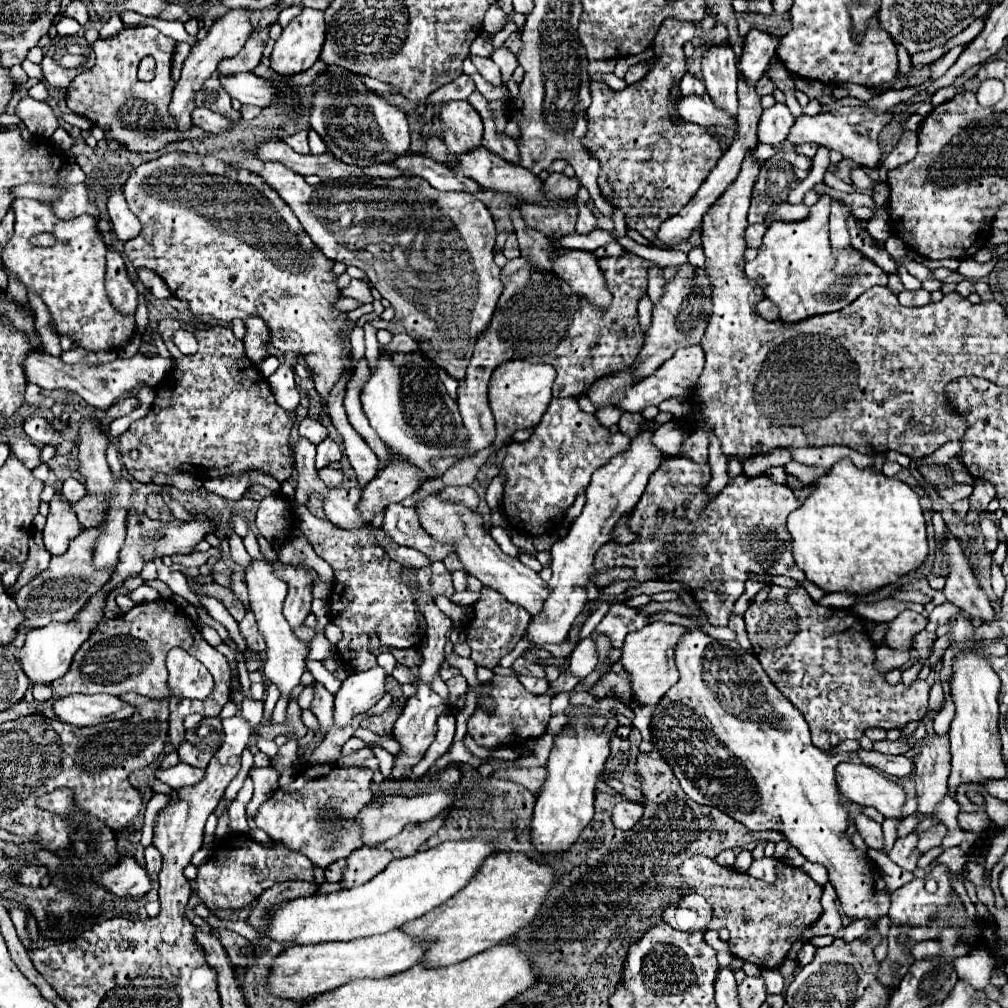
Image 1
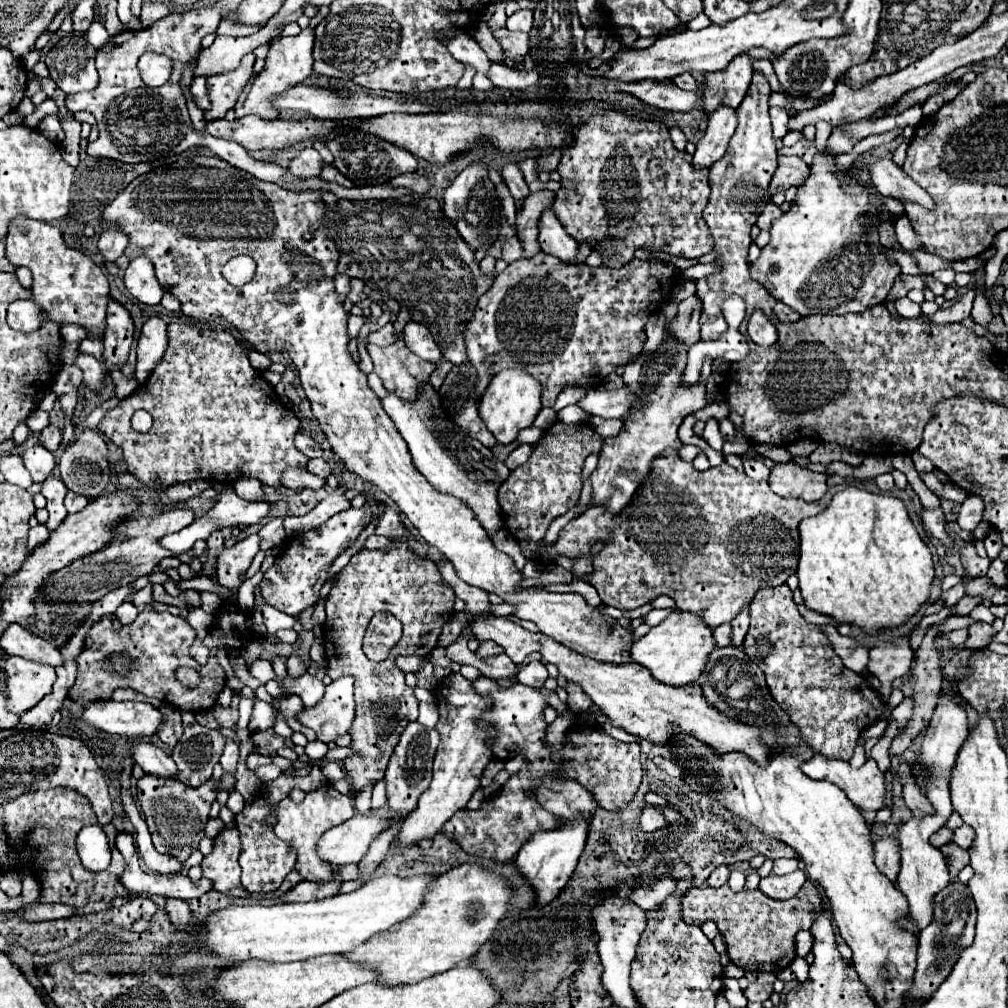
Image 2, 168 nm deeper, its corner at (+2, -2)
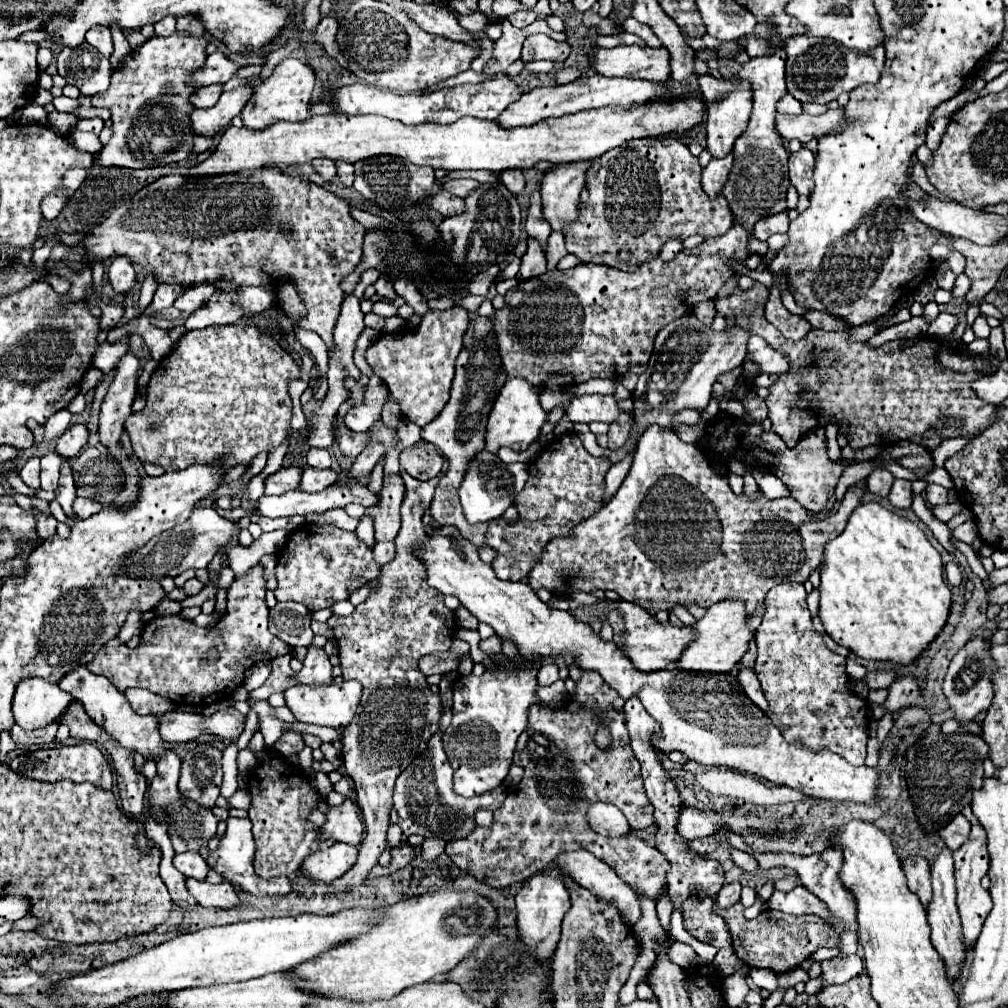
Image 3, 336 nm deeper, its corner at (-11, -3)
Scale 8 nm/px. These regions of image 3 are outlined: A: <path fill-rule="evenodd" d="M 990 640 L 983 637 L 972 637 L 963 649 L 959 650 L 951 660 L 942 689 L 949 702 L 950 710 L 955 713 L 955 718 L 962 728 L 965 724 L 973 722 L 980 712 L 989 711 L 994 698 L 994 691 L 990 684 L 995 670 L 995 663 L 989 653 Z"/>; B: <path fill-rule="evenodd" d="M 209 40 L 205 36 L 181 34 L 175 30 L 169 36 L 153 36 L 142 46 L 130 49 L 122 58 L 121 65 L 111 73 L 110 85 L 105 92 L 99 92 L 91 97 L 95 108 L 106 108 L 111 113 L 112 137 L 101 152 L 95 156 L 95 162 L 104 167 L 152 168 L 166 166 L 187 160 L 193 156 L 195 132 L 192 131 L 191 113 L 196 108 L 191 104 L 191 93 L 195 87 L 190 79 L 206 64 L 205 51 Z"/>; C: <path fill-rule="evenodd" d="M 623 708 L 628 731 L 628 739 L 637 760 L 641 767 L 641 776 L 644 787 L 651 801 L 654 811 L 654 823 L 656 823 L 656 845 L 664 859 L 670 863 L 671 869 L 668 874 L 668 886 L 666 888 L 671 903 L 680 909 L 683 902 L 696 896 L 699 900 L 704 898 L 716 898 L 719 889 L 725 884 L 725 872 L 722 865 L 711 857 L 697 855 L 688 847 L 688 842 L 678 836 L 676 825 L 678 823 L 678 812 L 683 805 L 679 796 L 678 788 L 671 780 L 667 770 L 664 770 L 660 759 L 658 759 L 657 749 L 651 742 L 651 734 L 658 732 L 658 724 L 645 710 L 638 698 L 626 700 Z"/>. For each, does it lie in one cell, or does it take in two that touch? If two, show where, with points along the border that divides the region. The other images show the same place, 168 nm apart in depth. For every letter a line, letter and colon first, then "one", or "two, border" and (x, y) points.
A: one
B: one
C: one

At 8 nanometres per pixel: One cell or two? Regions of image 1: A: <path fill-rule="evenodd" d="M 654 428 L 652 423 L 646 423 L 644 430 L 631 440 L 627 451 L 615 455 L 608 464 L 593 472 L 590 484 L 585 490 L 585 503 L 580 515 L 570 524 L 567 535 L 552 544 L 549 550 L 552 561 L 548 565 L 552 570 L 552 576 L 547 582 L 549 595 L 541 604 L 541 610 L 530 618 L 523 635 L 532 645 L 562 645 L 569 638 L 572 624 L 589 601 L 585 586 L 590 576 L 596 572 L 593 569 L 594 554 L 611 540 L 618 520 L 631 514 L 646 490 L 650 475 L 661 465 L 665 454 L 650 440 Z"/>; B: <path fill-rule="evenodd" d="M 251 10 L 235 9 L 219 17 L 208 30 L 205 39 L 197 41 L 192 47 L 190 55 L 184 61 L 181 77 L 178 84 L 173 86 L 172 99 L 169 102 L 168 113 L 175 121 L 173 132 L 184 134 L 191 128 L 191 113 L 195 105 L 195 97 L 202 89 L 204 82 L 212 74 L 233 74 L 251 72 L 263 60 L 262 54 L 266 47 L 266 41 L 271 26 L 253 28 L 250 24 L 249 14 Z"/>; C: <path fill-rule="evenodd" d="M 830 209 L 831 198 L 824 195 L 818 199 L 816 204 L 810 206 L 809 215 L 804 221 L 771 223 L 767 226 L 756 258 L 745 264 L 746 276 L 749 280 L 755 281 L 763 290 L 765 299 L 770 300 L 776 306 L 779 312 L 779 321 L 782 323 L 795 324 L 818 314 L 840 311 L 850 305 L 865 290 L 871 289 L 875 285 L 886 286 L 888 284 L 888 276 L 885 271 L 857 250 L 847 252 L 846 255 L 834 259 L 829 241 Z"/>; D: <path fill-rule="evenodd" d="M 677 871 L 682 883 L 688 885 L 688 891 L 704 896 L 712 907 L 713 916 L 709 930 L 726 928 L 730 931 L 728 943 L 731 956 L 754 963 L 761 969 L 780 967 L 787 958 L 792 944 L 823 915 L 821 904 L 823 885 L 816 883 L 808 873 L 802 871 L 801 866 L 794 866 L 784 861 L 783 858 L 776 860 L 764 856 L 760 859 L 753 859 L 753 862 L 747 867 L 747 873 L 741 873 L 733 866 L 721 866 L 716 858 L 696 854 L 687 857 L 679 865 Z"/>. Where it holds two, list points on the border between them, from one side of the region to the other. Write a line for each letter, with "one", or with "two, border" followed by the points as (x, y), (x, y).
A: one
B: two, border (253, 28), (239, 51), (216, 65), (216, 72)
C: one
D: two, border (777, 860), (774, 869), (774, 879), (771, 882), (746, 874)

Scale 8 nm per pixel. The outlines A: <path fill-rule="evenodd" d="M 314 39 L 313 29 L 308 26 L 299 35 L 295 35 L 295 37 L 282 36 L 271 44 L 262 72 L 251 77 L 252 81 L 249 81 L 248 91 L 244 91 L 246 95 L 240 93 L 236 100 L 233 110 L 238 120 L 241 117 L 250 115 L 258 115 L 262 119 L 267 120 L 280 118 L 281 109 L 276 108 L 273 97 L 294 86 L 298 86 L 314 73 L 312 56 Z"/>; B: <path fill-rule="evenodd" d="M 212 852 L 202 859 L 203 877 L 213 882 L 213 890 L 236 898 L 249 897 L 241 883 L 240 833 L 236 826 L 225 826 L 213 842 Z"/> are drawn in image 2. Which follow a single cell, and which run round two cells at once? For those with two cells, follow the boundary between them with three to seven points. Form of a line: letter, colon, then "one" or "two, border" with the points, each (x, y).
A: one
B: one

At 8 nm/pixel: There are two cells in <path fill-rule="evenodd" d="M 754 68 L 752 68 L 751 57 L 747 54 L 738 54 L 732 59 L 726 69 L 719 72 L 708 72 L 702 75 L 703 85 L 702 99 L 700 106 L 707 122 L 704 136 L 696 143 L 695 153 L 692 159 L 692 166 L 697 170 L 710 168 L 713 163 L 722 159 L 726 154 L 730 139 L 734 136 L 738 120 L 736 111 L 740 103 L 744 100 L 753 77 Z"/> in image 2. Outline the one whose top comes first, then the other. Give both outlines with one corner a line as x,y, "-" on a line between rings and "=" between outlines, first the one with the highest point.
738,54
726,69
719,72
708,72
702,75
703,85
700,106
705,119
718,108
726,106
738,109
744,100
753,77
751,57
=
726,106
710,114
706,122
704,136
696,143
696,152
692,159
692,166
697,170
710,168
724,157
738,124
735,109

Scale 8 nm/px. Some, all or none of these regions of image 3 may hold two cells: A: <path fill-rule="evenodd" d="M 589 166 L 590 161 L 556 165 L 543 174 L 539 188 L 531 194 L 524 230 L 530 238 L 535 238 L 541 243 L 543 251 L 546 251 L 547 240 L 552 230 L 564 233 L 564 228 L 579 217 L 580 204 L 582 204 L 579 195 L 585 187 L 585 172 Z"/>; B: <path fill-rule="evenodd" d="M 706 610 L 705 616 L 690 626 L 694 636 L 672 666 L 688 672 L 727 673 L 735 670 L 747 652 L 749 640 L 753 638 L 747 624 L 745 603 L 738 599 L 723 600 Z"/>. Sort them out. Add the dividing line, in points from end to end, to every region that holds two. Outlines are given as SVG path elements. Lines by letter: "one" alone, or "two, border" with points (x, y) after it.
A: two, border (539, 188), (542, 215), (550, 225), (551, 231)
B: one

